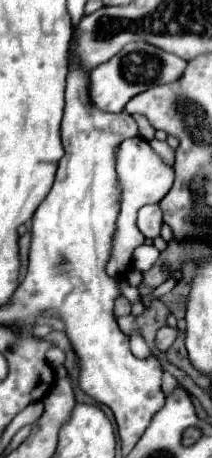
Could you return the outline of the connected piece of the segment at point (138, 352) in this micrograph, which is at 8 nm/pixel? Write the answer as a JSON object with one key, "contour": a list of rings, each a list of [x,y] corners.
{"contour":[[[139,332],[131,334],[129,338],[131,338],[131,352],[133,352],[137,358],[149,358],[149,356],[153,356],[153,352],[149,350],[149,346],[145,344],[145,340],[141,338]]]}

